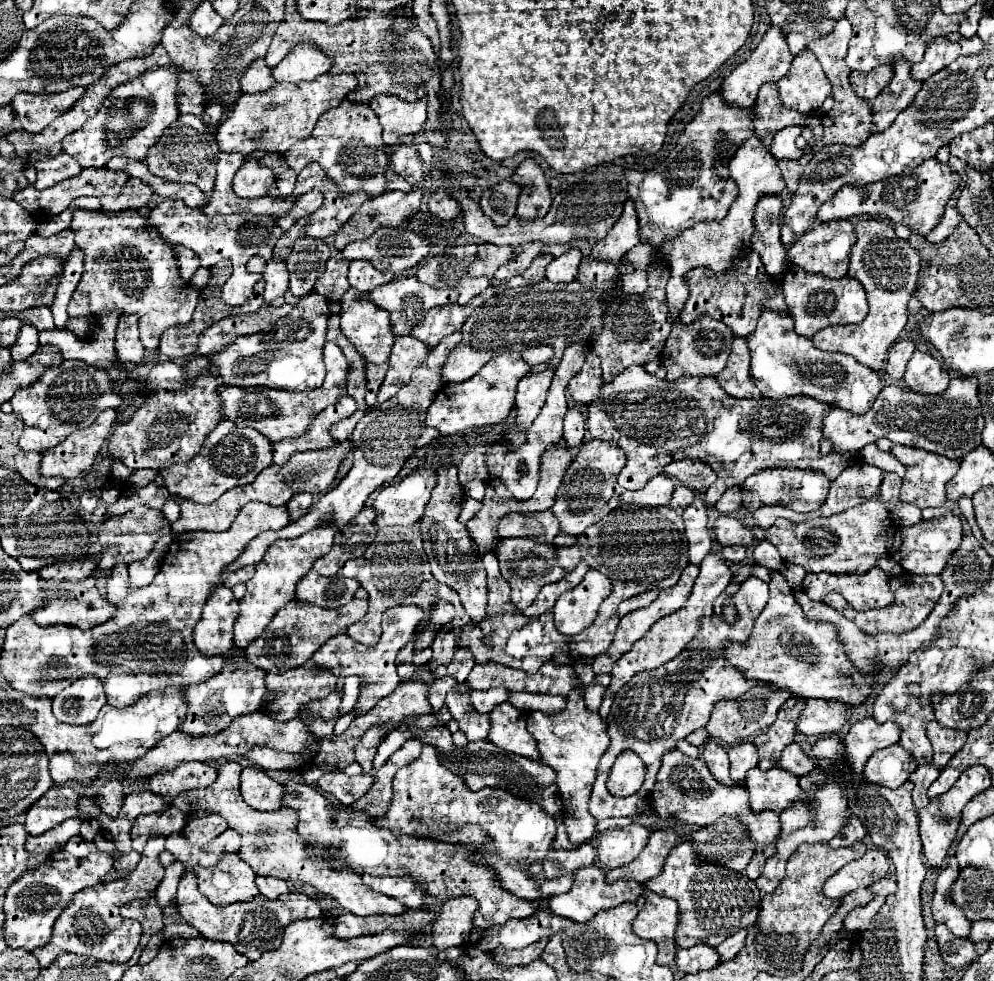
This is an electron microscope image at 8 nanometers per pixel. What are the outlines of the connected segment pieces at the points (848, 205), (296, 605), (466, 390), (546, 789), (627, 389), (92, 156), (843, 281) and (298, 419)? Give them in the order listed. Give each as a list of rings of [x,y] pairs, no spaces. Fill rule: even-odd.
[[[935,158],[925,160],[917,168],[905,168],[899,176],[891,176],[891,180],[879,180],[875,184],[843,186],[827,204],[823,204],[817,212],[819,222],[831,222],[837,218],[853,218],[853,216],[879,216],[885,222],[905,224],[915,234],[927,236],[931,228],[939,222],[947,200],[951,198],[953,190],[961,178],[951,172],[949,166],[941,166]]]
[[[291,600],[275,614],[271,624],[263,630],[263,634],[247,646],[245,656],[247,660],[251,660],[251,664],[263,668],[265,672],[283,674],[291,668],[305,664],[327,640],[339,636],[351,624],[359,622],[365,616],[365,612],[367,612],[367,600],[351,600],[351,604],[345,604],[343,608],[335,608],[335,610]]]
[[[503,352],[495,358],[491,358],[479,374],[475,374],[471,380],[461,384],[445,384],[439,392],[433,404],[427,408],[427,424],[441,434],[455,434],[465,428],[489,426],[499,424],[505,420],[515,404],[515,388],[517,382],[529,372],[527,362],[521,358],[519,352]]]
[[[437,726],[431,728],[423,738],[423,744],[433,744],[439,748],[439,756],[443,756],[443,760],[447,760],[447,766],[465,780],[465,784],[471,790],[481,790],[485,786],[491,788],[503,788],[507,792],[511,792],[513,796],[525,800],[525,802],[535,802],[543,808],[543,812],[547,812],[549,816],[559,816],[561,808],[559,808],[559,790],[555,784],[555,770],[539,764],[533,758],[525,758],[513,752],[507,752],[487,740],[479,742],[479,744],[467,744],[465,750],[457,750],[453,740],[451,740],[451,732],[445,726]]]
[[[629,366],[615,380],[603,386],[603,392],[595,404],[589,404],[587,430],[593,438],[615,442],[627,456],[627,466],[619,474],[619,484],[627,490],[639,490],[647,480],[657,476],[663,470],[663,464],[679,458],[701,460],[709,464],[717,480],[705,493],[705,502],[715,504],[723,492],[731,486],[741,486],[747,476],[767,470],[767,468],[813,468],[827,474],[827,478],[837,478],[853,460],[853,452],[843,454],[821,454],[821,426],[823,426],[823,408],[829,404],[819,404],[807,396],[793,396],[783,400],[735,400],[719,388],[715,376],[681,376],[679,380],[661,380],[655,374],[649,374],[643,366]]]
[[[171,64],[157,70],[147,70],[133,82],[119,84],[119,88],[115,88],[103,102],[101,112],[93,120],[89,120],[77,132],[65,136],[63,152],[73,156],[83,168],[103,168],[107,160],[115,154],[133,160],[145,160],[147,148],[155,144],[161,138],[163,130],[179,118],[177,84],[179,74]]]
[[[791,266],[783,276],[783,294],[789,306],[791,318],[795,320],[795,330],[799,336],[813,338],[821,328],[835,324],[859,324],[867,316],[867,300],[865,290],[855,278],[839,278],[827,280],[825,276],[805,272],[803,268]]]
[[[325,342],[323,360],[327,364],[327,376],[323,386],[307,392],[287,392],[287,390],[273,390],[265,386],[257,388],[237,388],[237,386],[219,386],[219,394],[223,396],[223,414],[231,418],[239,426],[251,426],[267,436],[271,442],[279,442],[285,438],[297,438],[307,432],[315,416],[331,404],[337,404],[341,396],[347,392],[347,372],[349,364],[345,354],[335,342]]]

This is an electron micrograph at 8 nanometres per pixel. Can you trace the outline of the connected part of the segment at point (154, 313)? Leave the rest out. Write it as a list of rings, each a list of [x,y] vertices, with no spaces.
[[[75,210],[71,230],[75,232],[77,246],[85,252],[85,272],[69,302],[71,318],[107,316],[111,312],[119,316],[135,314],[147,352],[159,352],[161,334],[165,330],[191,324],[197,290],[181,280],[171,246],[147,232],[143,216],[135,210],[125,210],[115,216]]]

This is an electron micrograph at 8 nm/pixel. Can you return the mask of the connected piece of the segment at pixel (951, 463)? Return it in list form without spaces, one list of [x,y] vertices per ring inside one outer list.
[[[881,438],[875,442],[881,450],[893,454],[903,466],[905,466],[905,478],[903,478],[903,488],[901,488],[901,502],[915,504],[919,508],[929,508],[929,506],[943,506],[947,502],[945,498],[945,484],[957,474],[959,470],[959,460],[949,460],[941,454],[931,454],[927,450],[903,446],[889,442],[887,438]]]

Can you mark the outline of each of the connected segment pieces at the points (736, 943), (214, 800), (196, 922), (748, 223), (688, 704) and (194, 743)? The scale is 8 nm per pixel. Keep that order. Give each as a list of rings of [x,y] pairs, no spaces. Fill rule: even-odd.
[[[739,930],[737,934],[729,936],[725,942],[721,942],[721,944],[717,946],[717,952],[719,952],[719,954],[723,954],[723,960],[733,958],[733,956],[735,956],[743,946],[745,946],[747,932],[749,932],[749,930]]]
[[[225,762],[217,770],[217,780],[209,788],[189,790],[175,798],[175,806],[185,812],[187,820],[201,818],[205,814],[221,814],[229,828],[237,830],[243,838],[241,842],[241,860],[245,860],[259,876],[275,876],[281,880],[295,880],[299,884],[311,884],[319,892],[335,898],[345,910],[349,910],[355,916],[371,916],[371,914],[393,914],[401,916],[407,908],[393,900],[391,896],[383,896],[379,892],[373,892],[361,882],[359,874],[353,874],[351,870],[333,870],[327,862],[321,862],[319,858],[309,858],[305,854],[305,840],[299,840],[295,836],[295,824],[297,818],[291,812],[291,808],[279,808],[275,814],[259,812],[247,806],[239,794],[239,772],[241,766],[237,762]]]
[[[183,872],[179,890],[177,890],[177,902],[179,902],[179,914],[183,920],[199,930],[201,936],[209,940],[227,940],[231,942],[237,952],[245,954],[249,960],[257,960],[265,950],[273,950],[281,944],[283,932],[291,922],[297,920],[309,920],[321,916],[319,902],[299,894],[299,892],[287,892],[279,896],[277,900],[269,900],[263,894],[257,894],[253,900],[243,904],[231,904],[227,908],[219,908],[211,904],[197,888],[197,876],[193,872]]]
[[[753,136],[751,140],[747,140],[747,144],[737,148],[737,152],[729,160],[727,168],[729,168],[729,178],[739,184],[739,194],[737,194],[735,202],[731,204],[727,216],[723,220],[695,224],[695,226],[683,230],[679,236],[663,242],[657,248],[657,252],[663,254],[669,270],[671,270],[671,278],[667,282],[667,306],[669,306],[673,320],[679,320],[679,314],[687,302],[687,296],[689,296],[687,274],[695,268],[709,268],[713,272],[735,270],[739,266],[739,262],[743,260],[743,256],[747,256],[747,252],[751,252],[751,236],[755,230],[753,214],[755,214],[755,206],[757,206],[759,198],[767,196],[767,194],[769,196],[781,194],[781,190],[785,188],[781,172],[777,168],[777,162],[761,146],[757,136]]]
[[[751,576],[729,598],[735,604],[735,608],[741,608],[741,618],[735,624],[721,622],[717,616],[703,620],[703,632],[699,632],[699,636],[695,636],[695,648],[685,648],[675,660],[671,660],[673,664],[669,666],[669,670],[659,676],[659,678],[677,678],[675,690],[671,686],[661,686],[661,690],[655,690],[651,684],[645,684],[639,688],[623,686],[617,692],[617,696],[613,698],[611,714],[607,718],[607,732],[609,732],[611,744],[609,744],[607,754],[603,756],[601,770],[593,784],[589,802],[589,812],[597,820],[611,818],[611,816],[635,816],[639,802],[651,796],[651,790],[655,786],[655,776],[661,768],[663,756],[667,752],[673,752],[677,748],[677,742],[683,740],[687,734],[705,728],[705,724],[709,722],[713,704],[717,700],[739,698],[741,694],[745,694],[747,690],[757,686],[755,680],[745,680],[743,674],[739,674],[739,670],[731,668],[723,660],[723,642],[725,640],[747,640],[755,618],[759,616],[759,612],[765,608],[767,600],[769,600],[767,582]],[[625,750],[635,752],[643,760],[643,764],[647,768],[649,786],[643,786],[639,792],[635,792],[627,798],[615,798],[609,792],[605,792],[605,780],[611,772],[615,758]]]
[[[251,712],[251,716],[239,716],[225,730],[221,730],[217,734],[209,734],[209,736],[191,736],[191,734],[185,734],[185,732],[177,730],[171,736],[165,736],[155,748],[151,748],[151,752],[147,752],[147,756],[143,756],[143,760],[137,760],[135,764],[125,764],[127,768],[123,770],[123,774],[129,776],[131,780],[141,780],[145,776],[151,776],[151,772],[167,772],[167,770],[175,768],[175,764],[185,762],[185,760],[205,762],[205,760],[231,758],[231,756],[243,758],[243,754],[249,752],[251,746],[255,746],[255,744],[269,746],[269,748],[275,748],[275,750],[281,750],[281,752],[310,750],[312,755],[309,756],[312,760],[319,753],[319,744],[313,746],[311,742],[313,740],[309,738],[309,732],[299,718],[287,720],[287,722],[277,722],[263,712]]]

